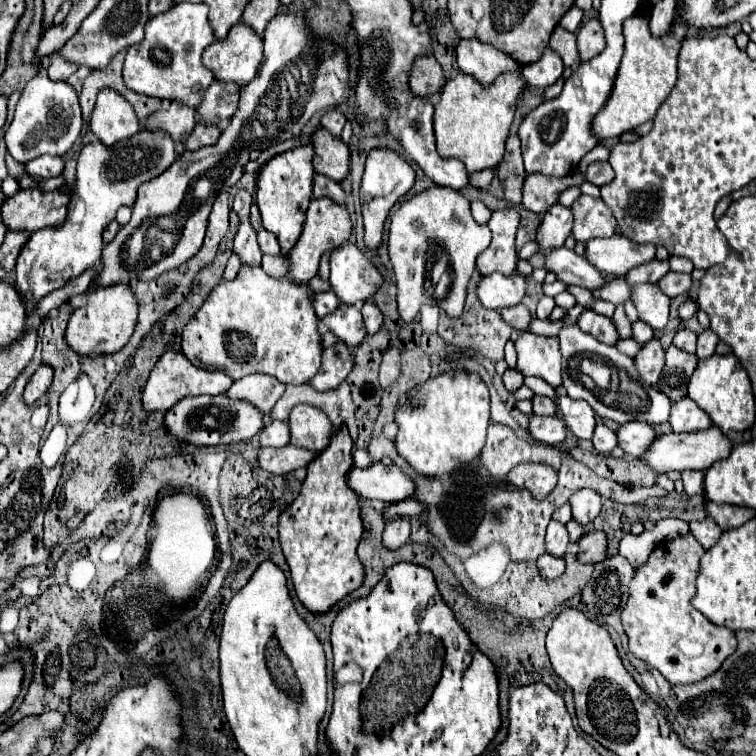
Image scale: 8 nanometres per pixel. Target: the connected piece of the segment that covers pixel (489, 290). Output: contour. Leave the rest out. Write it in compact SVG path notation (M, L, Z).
M492 273L488 277L482 277L476 285L476 295L480 297L480 303L496 311L520 303L524 293L526 281L520 275L506 277L502 273Z

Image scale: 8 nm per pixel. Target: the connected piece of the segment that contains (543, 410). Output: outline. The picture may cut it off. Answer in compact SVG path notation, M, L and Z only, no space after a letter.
M536 395L536 397L532 399L532 403L534 403L534 409L532 409L534 415L556 415L556 413L558 413L558 405L556 405L556 401L552 401L550 397Z

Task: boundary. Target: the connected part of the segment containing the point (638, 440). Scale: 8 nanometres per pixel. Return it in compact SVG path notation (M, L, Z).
M630 421L618 429L618 445L626 451L626 455L640 459L648 451L648 445L656 441L656 435L658 431L652 425L642 421Z

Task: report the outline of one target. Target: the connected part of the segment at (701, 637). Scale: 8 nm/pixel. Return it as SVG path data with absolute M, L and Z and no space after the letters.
M692 533L660 541L648 561L636 569L628 587L628 603L620 613L630 653L656 667L670 683L702 681L718 671L724 659L736 651L734 631L714 625L690 605L702 555L704 547L698 545Z

